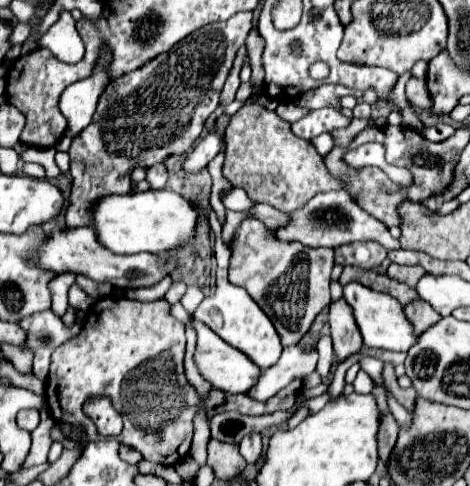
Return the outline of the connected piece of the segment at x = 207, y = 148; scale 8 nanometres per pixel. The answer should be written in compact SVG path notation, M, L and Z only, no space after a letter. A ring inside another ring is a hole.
M210 130L210 132L200 140L200 144L188 154L188 158L186 158L186 162L184 162L184 168L186 168L188 172L198 172L198 170L202 170L204 166L208 166L208 162L222 150L222 142L224 142L222 136L224 136L224 134L218 132L218 130Z

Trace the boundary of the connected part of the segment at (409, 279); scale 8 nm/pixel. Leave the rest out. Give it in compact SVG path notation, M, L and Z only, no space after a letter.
M390 264L388 266L388 272L386 272L390 278L398 280L398 282L404 282L408 286L416 286L416 282L424 276L424 268L420 266L398 266L398 264Z

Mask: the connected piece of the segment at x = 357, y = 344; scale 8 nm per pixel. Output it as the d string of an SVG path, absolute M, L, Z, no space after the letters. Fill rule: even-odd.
M344 298L330 304L328 322L330 322L330 336L334 342L334 354L338 362L364 348L360 340L360 330L356 328L356 320L352 316L352 308L348 308Z

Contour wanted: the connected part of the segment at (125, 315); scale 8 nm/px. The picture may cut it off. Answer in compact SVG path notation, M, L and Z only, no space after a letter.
M106 296L96 300L86 312L80 336L76 336L76 340L68 340L68 344L58 346L56 352L52 354L52 364L46 384L46 400L54 420L70 422L72 426L82 424L86 428L88 440L100 440L100 434L96 432L92 420L86 418L86 414L82 412L82 404L90 394L106 394L112 400L114 408L124 418L124 430L116 436L116 440L120 444L136 448L144 456L144 460L172 466L188 454L190 440L194 436L194 418L200 410L206 410L208 420L212 420L216 412L224 412L224 410L238 410L242 414L256 414L256 416L272 414L278 410L292 410L294 400L302 390L302 382L294 380L266 402L252 400L248 394L228 394L216 388L212 388L210 394L204 398L186 380L184 352L186 352L184 326L170 314L170 304L164 298L154 302L138 302L124 296Z

